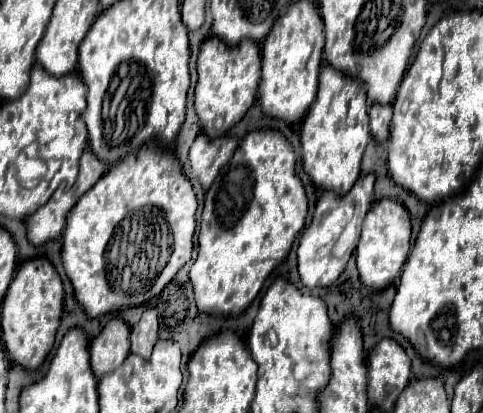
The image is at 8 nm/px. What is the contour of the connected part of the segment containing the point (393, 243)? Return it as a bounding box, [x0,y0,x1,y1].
[357,198,411,290]

